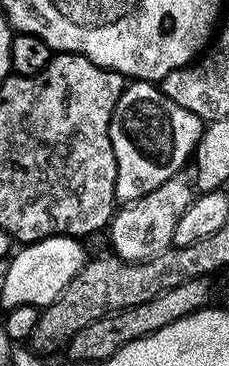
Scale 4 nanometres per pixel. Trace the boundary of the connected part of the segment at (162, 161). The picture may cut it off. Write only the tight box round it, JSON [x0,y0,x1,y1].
[108,83,202,203]

